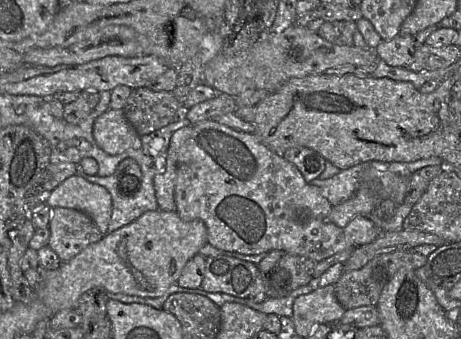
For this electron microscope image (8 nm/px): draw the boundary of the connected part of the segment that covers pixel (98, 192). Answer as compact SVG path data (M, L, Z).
M73 175L48 192L44 203L52 208L80 210L96 223L103 235L107 234L112 216L112 197L103 186Z

